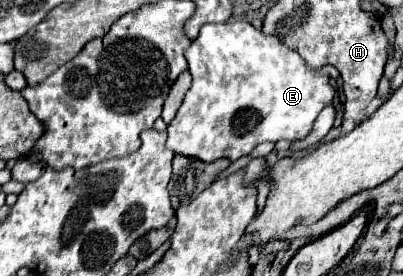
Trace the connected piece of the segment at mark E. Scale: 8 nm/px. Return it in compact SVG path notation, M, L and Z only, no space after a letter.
M245 21L203 25L199 37L191 43L185 57L189 61L193 85L187 91L175 119L167 127L167 149L175 155L193 157L203 163L213 163L223 157L237 161L265 141L277 143L279 139L305 139L321 109L333 99L333 87L329 85L327 77L307 69L303 59L295 51L287 49L275 35L263 35Z

